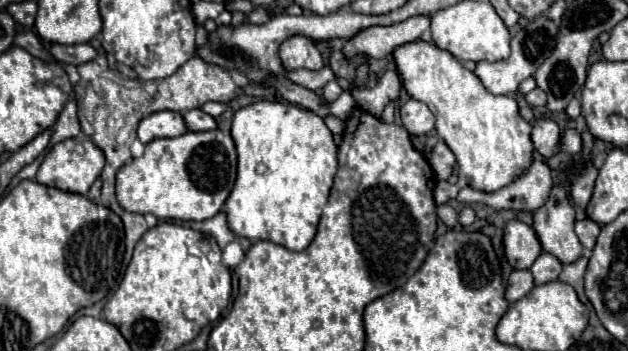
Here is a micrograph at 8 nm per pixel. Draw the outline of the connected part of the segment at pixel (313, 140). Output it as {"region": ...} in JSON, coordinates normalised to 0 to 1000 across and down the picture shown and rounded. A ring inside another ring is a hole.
{"region":[[[417,285],[382,308],[373,325],[369,399],[379,427],[379,501],[357,581],[363,650],[382,678],[430,684],[459,712],[484,712],[503,672],[510,604],[522,570],[529,513],[538,479],[538,422],[532,410],[529,376],[506,325],[487,308],[478,308],[471,296]]]}

